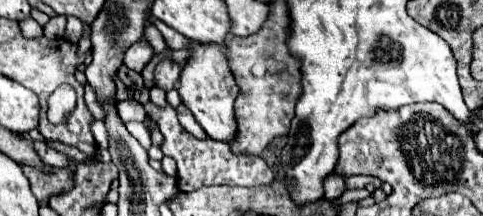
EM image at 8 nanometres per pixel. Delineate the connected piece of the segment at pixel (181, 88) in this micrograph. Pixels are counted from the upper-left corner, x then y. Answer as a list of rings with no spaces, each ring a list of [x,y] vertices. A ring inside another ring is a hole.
[[[188,42],[186,50],[190,56],[186,58],[178,78],[178,94],[182,104],[194,114],[196,122],[206,130],[210,138],[230,142],[236,134],[234,100],[238,96],[238,84],[234,82],[234,74],[228,66],[226,46],[202,46],[200,42]]]

